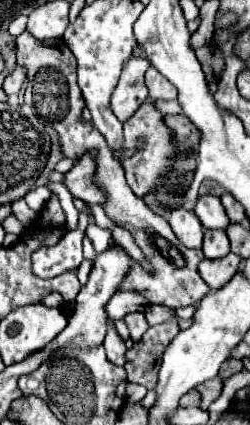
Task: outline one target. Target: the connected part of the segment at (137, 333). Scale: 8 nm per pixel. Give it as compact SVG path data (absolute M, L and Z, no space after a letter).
M142 312L126 314L126 316L124 316L124 322L126 322L126 326L128 326L128 330L130 330L130 338L132 338L134 342L138 342L138 338L142 338L142 334L148 330L148 322L146 322L146 318L144 318Z

